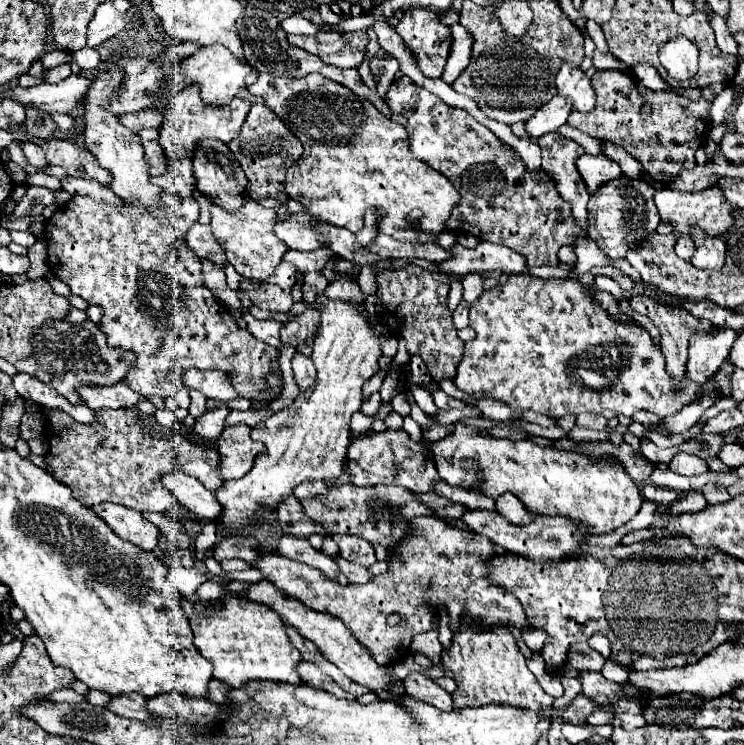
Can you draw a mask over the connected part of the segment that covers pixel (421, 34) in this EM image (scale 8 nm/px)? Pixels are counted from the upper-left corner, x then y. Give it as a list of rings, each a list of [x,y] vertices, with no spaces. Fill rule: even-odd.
[[[410,7],[396,25],[396,33],[414,49],[420,71],[430,79],[438,79],[446,65],[452,41],[448,25],[440,23],[438,15],[424,7]]]

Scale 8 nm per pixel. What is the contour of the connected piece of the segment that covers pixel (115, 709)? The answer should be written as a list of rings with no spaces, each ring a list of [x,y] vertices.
[[[124,693],[124,695],[112,697],[106,709],[110,709],[116,715],[128,717],[128,719],[146,719],[146,715],[150,713],[144,709],[144,701],[146,699],[138,693]]]

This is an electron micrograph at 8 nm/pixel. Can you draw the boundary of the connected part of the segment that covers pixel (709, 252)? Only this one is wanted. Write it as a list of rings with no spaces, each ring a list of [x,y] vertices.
[[[694,231],[692,235],[696,253],[690,259],[690,263],[698,269],[708,269],[708,271],[720,271],[726,263],[726,245],[718,237],[704,237],[702,231]]]

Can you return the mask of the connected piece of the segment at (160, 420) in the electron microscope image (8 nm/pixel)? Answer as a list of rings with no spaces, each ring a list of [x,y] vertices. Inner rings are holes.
[[[158,409],[154,413],[154,417],[156,417],[156,423],[162,425],[164,429],[172,429],[174,423],[176,423],[176,415],[172,411],[168,411],[168,409]]]

